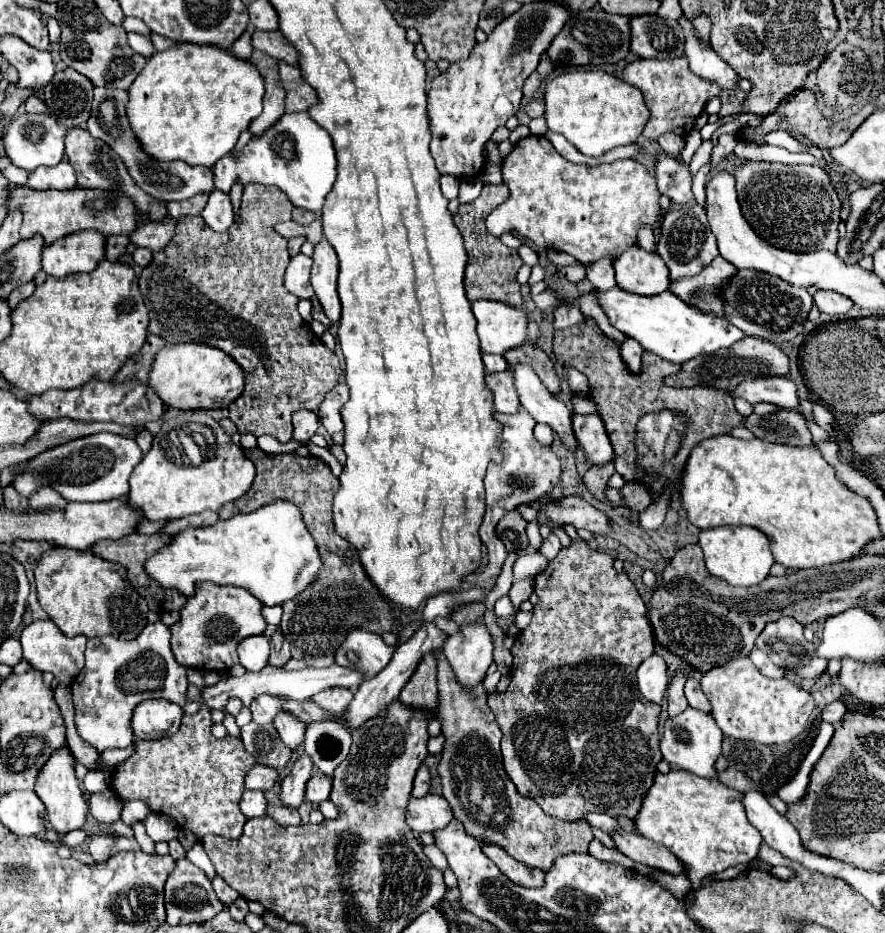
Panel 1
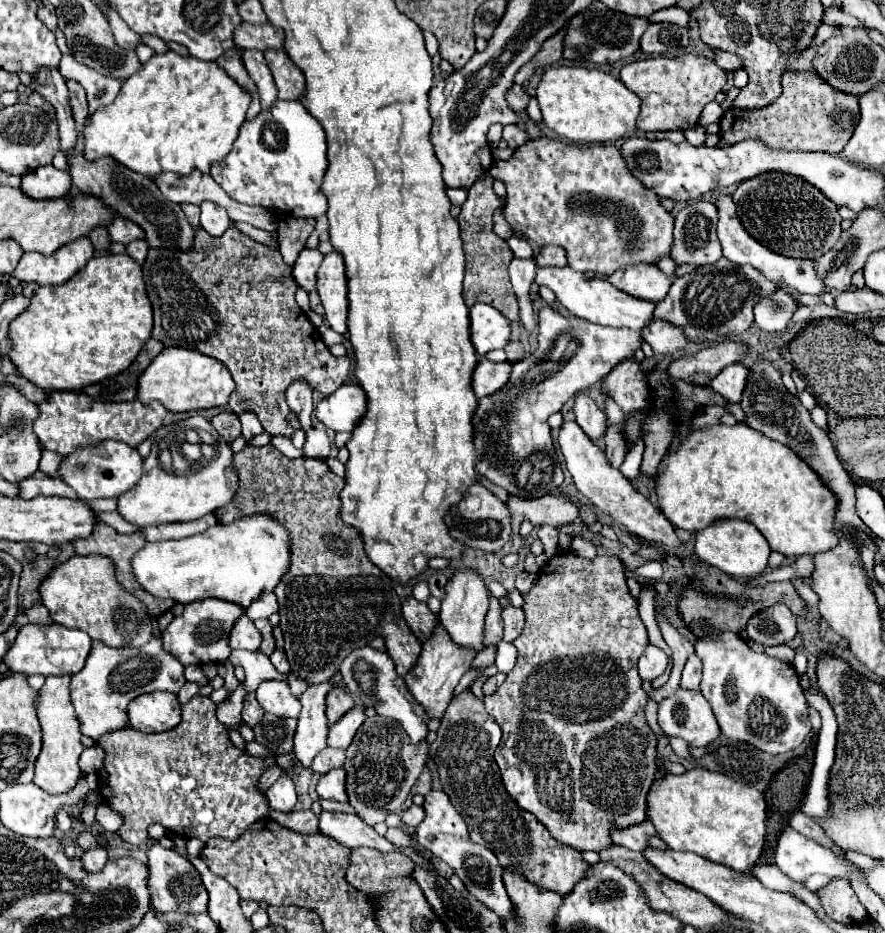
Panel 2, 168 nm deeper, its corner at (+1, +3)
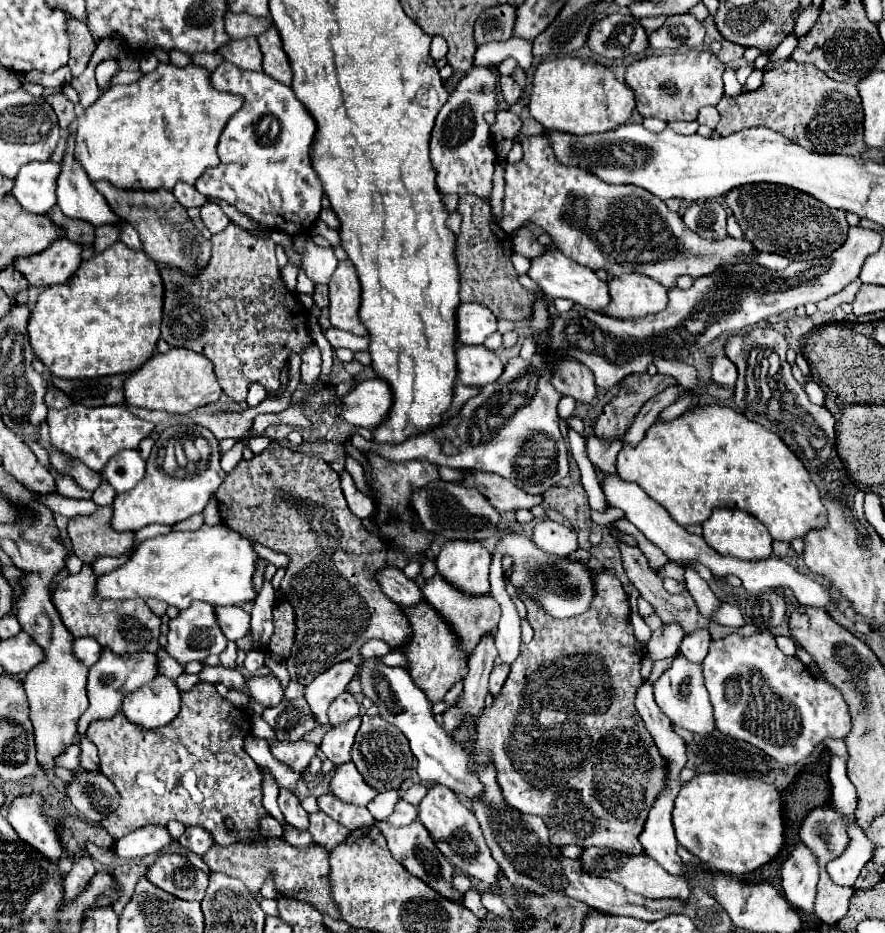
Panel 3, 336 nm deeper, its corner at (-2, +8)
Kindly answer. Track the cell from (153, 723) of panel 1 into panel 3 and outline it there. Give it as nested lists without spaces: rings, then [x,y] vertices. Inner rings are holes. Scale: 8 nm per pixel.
[[[157,675],[157,679],[141,685],[123,697],[123,715],[145,729],[157,729],[171,723],[181,709],[181,693],[175,681]]]

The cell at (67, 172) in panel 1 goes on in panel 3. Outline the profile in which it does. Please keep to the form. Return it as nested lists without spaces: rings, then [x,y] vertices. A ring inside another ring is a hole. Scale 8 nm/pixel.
[[[51,161],[27,163],[27,167],[23,167],[23,171],[19,171],[19,175],[15,177],[11,195],[25,211],[43,215],[57,203],[55,189],[59,171],[61,167]]]

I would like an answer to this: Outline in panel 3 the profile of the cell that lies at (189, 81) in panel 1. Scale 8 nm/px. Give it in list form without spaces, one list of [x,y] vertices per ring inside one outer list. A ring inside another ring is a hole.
[[[159,63],[155,71],[145,73],[137,83],[113,85],[91,107],[83,109],[77,117],[75,159],[93,183],[109,181],[119,189],[157,191],[163,183],[171,183],[171,187],[175,187],[177,181],[193,185],[205,169],[219,163],[219,157],[215,155],[215,141],[219,141],[219,133],[223,133],[229,115],[241,105],[243,99],[239,99],[239,95],[211,91],[211,85],[207,83],[207,69],[197,65],[181,69]]]

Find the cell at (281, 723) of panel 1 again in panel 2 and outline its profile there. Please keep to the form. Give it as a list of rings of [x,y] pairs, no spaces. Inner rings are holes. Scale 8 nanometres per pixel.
[[[266,680],[258,686],[256,698],[260,706],[280,718],[298,718],[300,716],[300,700],[288,692],[288,686],[280,680]]]

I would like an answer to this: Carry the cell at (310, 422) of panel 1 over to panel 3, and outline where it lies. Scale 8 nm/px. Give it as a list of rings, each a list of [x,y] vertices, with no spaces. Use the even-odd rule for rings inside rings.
[[[315,343],[301,353],[301,381],[311,385],[321,373],[321,351]]]

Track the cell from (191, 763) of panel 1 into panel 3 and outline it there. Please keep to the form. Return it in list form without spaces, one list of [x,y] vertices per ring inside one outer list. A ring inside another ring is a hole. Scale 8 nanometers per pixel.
[[[197,683],[193,689],[183,691],[179,717],[159,729],[143,729],[121,713],[113,719],[93,721],[85,735],[99,749],[101,773],[113,781],[121,795],[117,811],[103,821],[103,827],[115,835],[115,839],[121,839],[145,825],[167,825],[177,819],[183,825],[199,825],[211,831],[219,845],[231,845],[237,837],[249,837],[255,831],[255,823],[265,815],[261,805],[263,775],[243,747],[249,733],[251,717],[223,699],[211,683]],[[225,819],[233,821],[233,829],[225,829]]]

